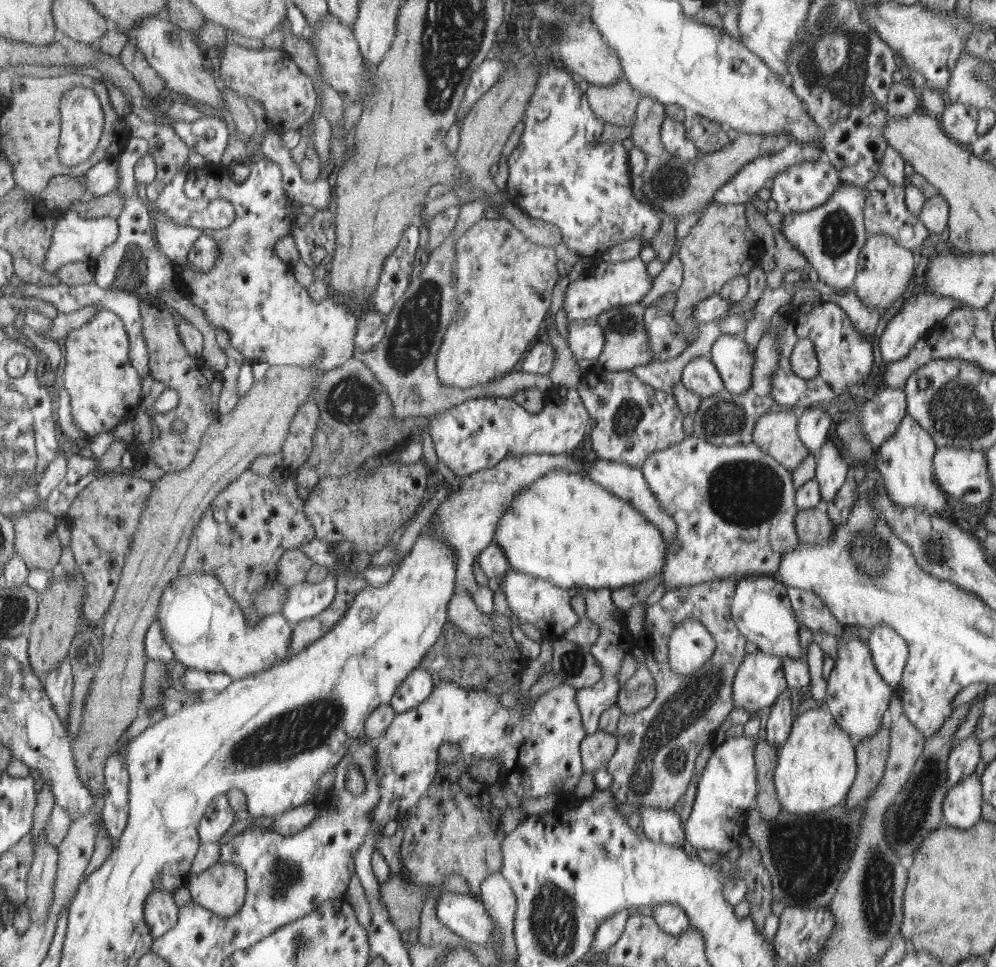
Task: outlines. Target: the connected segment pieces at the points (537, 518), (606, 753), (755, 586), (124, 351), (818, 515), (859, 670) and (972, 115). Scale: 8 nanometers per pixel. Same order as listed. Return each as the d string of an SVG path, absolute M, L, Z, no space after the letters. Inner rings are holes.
M564 469L547 472L524 487L505 511L496 527L494 541L503 550L509 566L524 574L547 579L563 588L590 589L622 588L663 574L667 545L659 527L627 500L586 476Z
M599 729L596 733L587 735L584 740L584 750L580 752L584 758L584 773L596 773L608 765L615 756L617 748L616 733L610 734Z
M754 575L740 579L732 595L732 618L735 625L762 652L775 654L780 658L803 658L802 646L798 639L799 622L793 613L787 586L776 577Z
M103 309L92 322L72 329L63 343L64 355L64 388L69 394L71 415L74 422L90 437L100 432L112 431L114 426L122 422L132 406L140 404L140 376L129 359L129 336L123 321L110 310Z
M825 507L804 508L796 512L794 525L799 540L808 543L826 544L835 533Z
M847 630L837 636L838 649L833 658L834 668L827 679L824 706L857 747L862 740L868 740L880 730L888 715L893 690L877 671L868 643L856 635L850 636Z
M949 103L940 118L945 135L963 147L969 147L979 136L977 120L979 110L960 103Z

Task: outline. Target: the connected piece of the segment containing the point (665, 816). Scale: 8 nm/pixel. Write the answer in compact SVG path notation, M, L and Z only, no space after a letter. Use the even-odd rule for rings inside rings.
M643 805L641 810L640 832L644 832L649 839L656 840L663 845L682 847L685 844L687 832L680 813L661 811Z

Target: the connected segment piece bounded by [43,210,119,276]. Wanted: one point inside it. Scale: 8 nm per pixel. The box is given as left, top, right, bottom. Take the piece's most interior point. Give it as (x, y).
(75, 239)

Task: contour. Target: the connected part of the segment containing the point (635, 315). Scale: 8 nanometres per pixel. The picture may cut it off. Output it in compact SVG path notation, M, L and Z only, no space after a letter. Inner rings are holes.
M642 304L618 306L604 314L600 314L593 322L598 322L604 329L605 343L603 352L596 358L595 365L606 371L631 371L646 366L655 360L651 353L650 338L647 330L647 310Z

